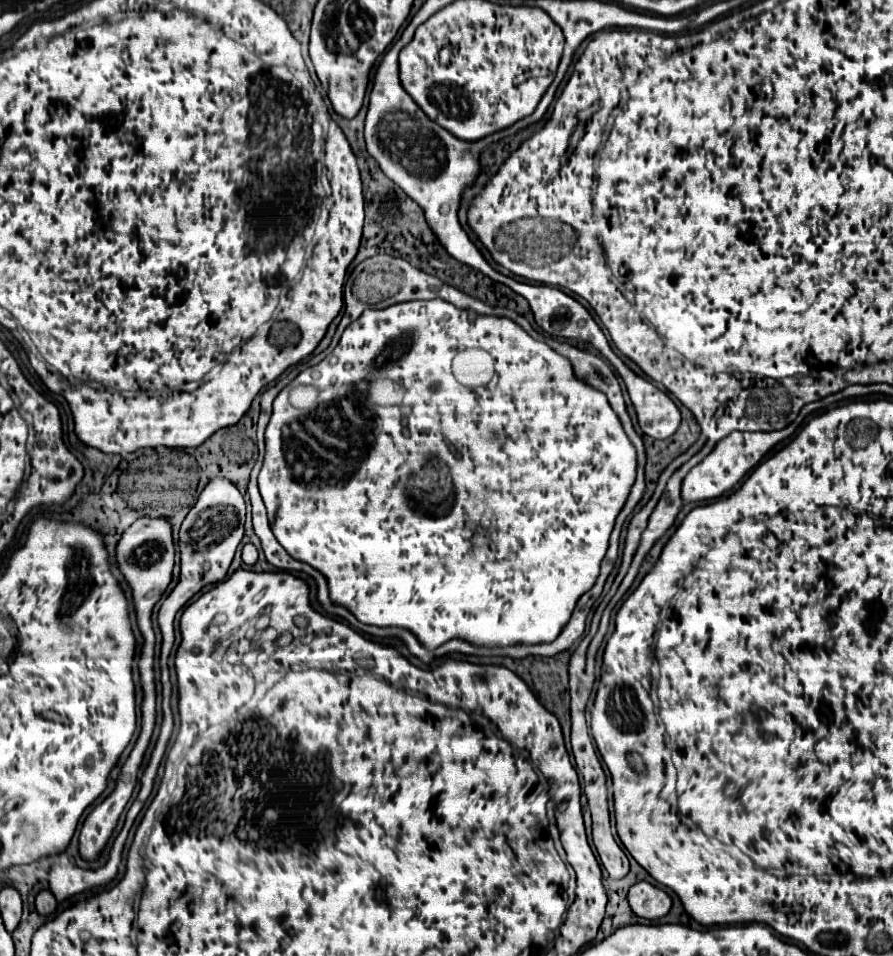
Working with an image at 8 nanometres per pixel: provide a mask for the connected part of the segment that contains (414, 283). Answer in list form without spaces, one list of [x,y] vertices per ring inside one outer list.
[[[375,255],[375,257],[369,257],[369,259],[361,261],[351,271],[351,275],[345,281],[343,297],[345,297],[345,311],[343,311],[343,317],[329,347],[322,352],[322,360],[338,345],[345,327],[351,321],[355,321],[365,309],[385,309],[385,307],[391,307],[391,305],[403,303],[403,301],[435,299],[435,297],[439,297],[439,299],[447,301],[447,303],[453,303],[457,309],[471,309],[471,311],[475,311],[479,315],[487,315],[485,303],[481,303],[481,301],[477,301],[477,299],[473,299],[473,297],[457,291],[455,287],[445,285],[437,277],[431,277],[431,275],[415,269],[405,259],[397,259],[397,257],[391,257],[391,255]]]

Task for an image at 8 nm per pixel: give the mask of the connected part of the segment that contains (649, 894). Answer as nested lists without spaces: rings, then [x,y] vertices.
[[[647,881],[635,883],[629,889],[627,899],[629,899],[629,905],[637,917],[651,919],[651,921],[667,915],[671,909],[671,897],[663,889],[651,885]]]

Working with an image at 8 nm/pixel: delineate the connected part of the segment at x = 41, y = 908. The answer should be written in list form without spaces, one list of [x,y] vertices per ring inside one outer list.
[[[49,889],[39,891],[35,903],[37,903],[37,911],[39,911],[39,915],[49,915],[49,913],[53,913],[55,907],[57,907],[57,899],[55,899],[55,895],[53,895]]]

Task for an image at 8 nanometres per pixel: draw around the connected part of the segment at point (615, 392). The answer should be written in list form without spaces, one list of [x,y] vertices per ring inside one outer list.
[[[509,311],[509,315],[507,315],[509,319],[513,319],[517,325],[521,325],[533,339],[539,339],[539,341],[543,341],[543,343],[547,343],[553,351],[557,351],[559,355],[563,355],[563,357],[567,357],[569,361],[571,361],[571,365],[573,365],[573,371],[575,371],[575,375],[577,375],[577,379],[581,379],[581,381],[585,381],[587,385],[591,385],[593,389],[599,389],[599,391],[603,391],[605,395],[607,395],[607,399],[609,399],[609,405],[617,411],[617,417],[621,419],[621,425],[623,425],[623,431],[627,433],[627,437],[631,439],[631,443],[633,443],[633,447],[637,449],[637,457],[639,457],[639,465],[637,465],[637,479],[635,479],[635,483],[633,483],[633,487],[631,487],[631,497],[635,497],[635,499],[641,499],[641,495],[643,495],[643,491],[645,491],[645,479],[643,479],[643,463],[645,463],[645,447],[643,447],[643,441],[641,441],[641,437],[633,431],[633,425],[631,425],[631,419],[629,419],[629,415],[627,415],[627,409],[625,409],[625,401],[623,401],[623,395],[621,395],[621,387],[619,387],[619,381],[617,381],[617,375],[615,375],[615,371],[607,365],[607,361],[603,361],[601,357],[597,357],[597,355],[591,355],[591,353],[587,353],[587,351],[581,351],[581,349],[577,349],[577,347],[573,347],[573,345],[569,345],[569,343],[563,343],[563,341],[557,341],[557,339],[553,339],[553,337],[549,337],[549,335],[541,335],[541,333],[537,333],[533,327],[531,327],[531,323],[525,319],[525,317],[521,317],[519,313],[513,313],[513,311]]]

